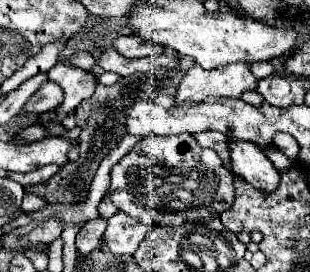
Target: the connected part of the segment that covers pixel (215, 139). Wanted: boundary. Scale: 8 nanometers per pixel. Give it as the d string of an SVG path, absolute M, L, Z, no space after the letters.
M200 132L194 138L198 140L198 144L202 148L214 150L222 158L222 164L226 164L226 168L230 168L230 146L222 132Z

